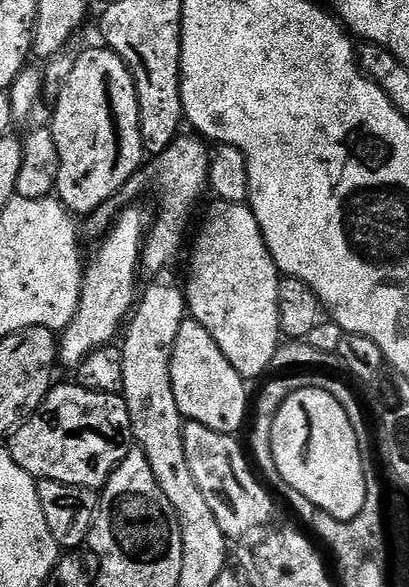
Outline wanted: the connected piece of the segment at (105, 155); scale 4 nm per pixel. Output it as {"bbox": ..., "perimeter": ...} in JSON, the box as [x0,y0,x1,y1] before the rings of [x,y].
{"bbox":[50,49,145,215],"perimeter":[[[85,49],[80,55],[66,88],[54,99],[56,111],[52,114],[50,129],[58,148],[58,176],[55,193],[73,215],[93,214],[102,204],[112,202],[115,194],[123,191],[124,185],[145,165],[144,141],[140,131],[140,109],[132,74],[128,65],[113,50]]]}

